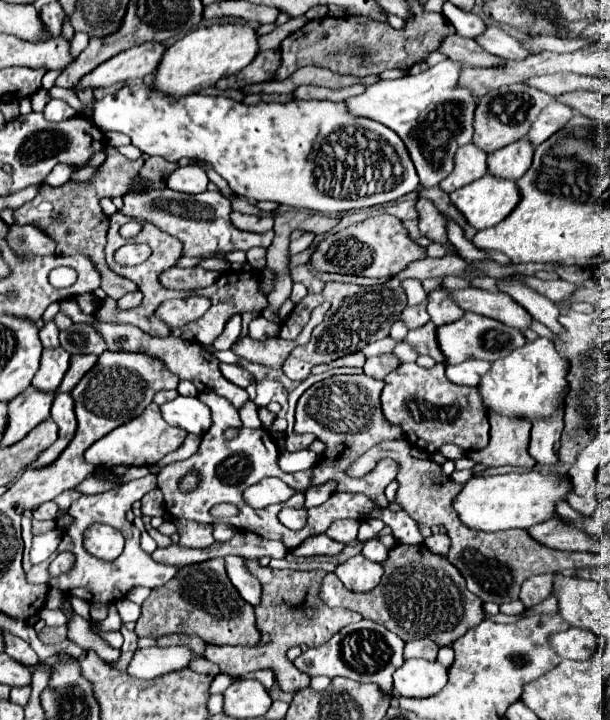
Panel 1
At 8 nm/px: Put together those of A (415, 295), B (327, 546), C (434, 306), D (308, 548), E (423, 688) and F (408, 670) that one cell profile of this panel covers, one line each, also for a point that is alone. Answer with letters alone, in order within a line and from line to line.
A
B D
C
E F

